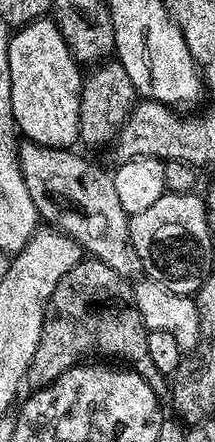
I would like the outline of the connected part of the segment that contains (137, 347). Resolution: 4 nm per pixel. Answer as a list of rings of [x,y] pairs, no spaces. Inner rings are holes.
[[[82,258],[59,281],[59,285],[55,285],[45,307],[39,345],[35,348],[35,357],[31,357],[31,365],[25,374],[28,386],[31,385],[33,389],[46,387],[67,373],[67,369],[78,366],[82,361],[104,357],[109,361],[120,361],[137,371],[159,397],[166,396],[171,387],[168,378],[155,369],[151,353],[148,352],[148,336],[143,317],[133,304],[130,280],[124,279],[115,273],[115,269],[111,269],[111,265],[100,263],[98,259]]]

